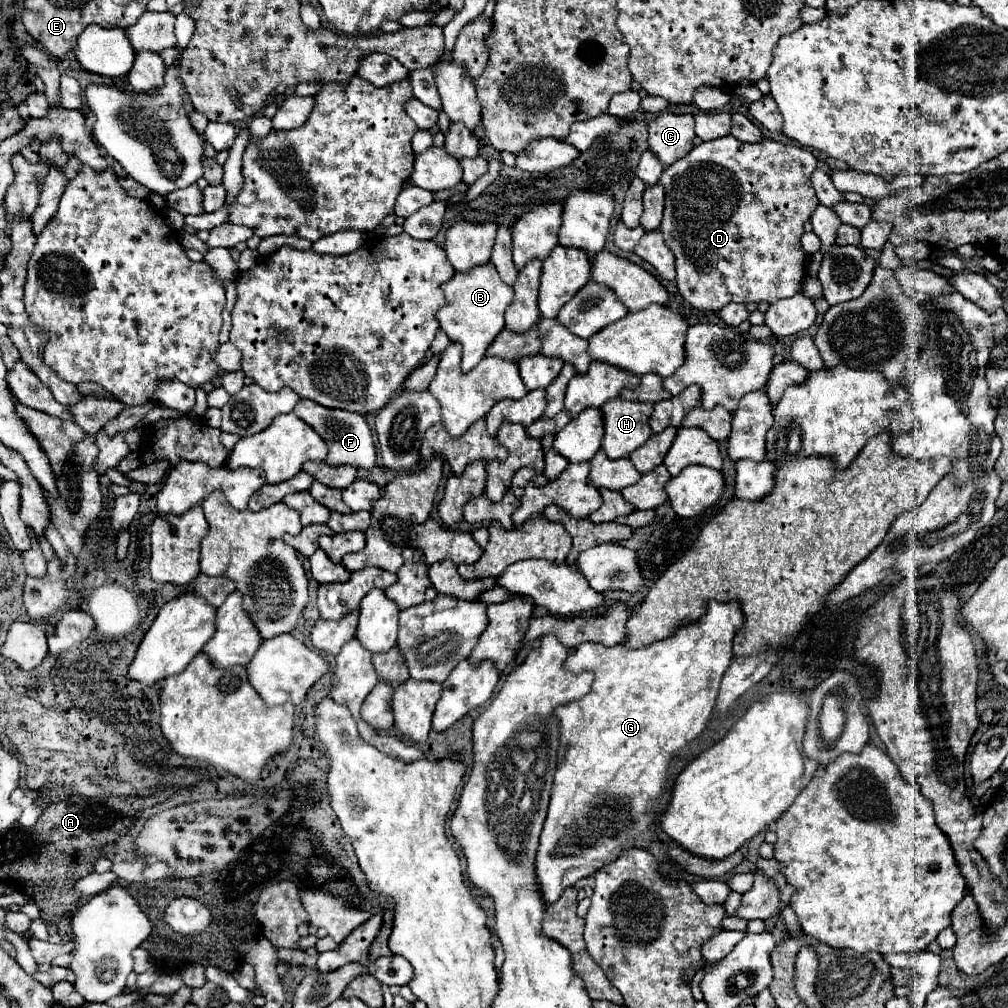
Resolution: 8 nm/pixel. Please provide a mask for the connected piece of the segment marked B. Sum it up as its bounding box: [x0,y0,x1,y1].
[437,263,513,371]

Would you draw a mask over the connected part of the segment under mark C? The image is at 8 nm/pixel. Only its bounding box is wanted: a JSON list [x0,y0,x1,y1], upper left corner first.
[649,113,695,167]

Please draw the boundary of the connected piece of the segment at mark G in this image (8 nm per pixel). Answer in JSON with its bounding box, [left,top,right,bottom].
[537,601,743,905]

